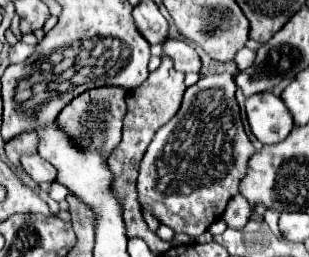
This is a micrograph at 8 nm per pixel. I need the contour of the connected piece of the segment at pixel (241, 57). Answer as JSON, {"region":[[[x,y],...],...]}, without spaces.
{"region":[[[242,48],[242,50],[234,56],[236,68],[238,68],[240,72],[248,70],[248,68],[254,64],[254,58],[256,58],[256,52],[254,52],[254,50],[250,50],[250,48]]]}

